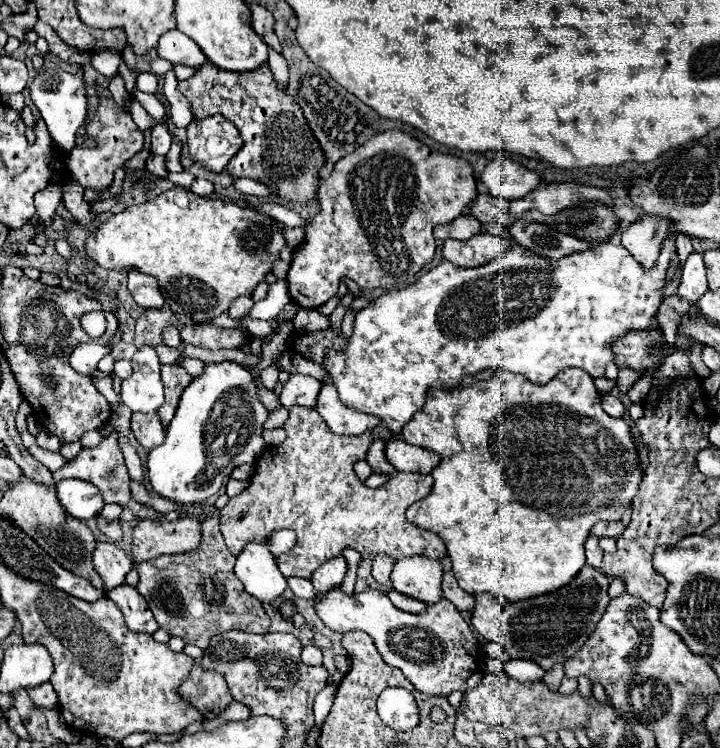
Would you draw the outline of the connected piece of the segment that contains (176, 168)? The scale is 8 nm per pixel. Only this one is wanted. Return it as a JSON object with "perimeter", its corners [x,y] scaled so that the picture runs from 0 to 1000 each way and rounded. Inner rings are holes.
{"perimeter":[[[238,179],[239,183],[239,194],[235,201],[235,203],[229,209],[229,219],[236,230],[243,230],[243,231],[250,231],[256,226],[250,221],[250,203],[251,203],[251,191],[249,187],[242,187],[240,180]]]}

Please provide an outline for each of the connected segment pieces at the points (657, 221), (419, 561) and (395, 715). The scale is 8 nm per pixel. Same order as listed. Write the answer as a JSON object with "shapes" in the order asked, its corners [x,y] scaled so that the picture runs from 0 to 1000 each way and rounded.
{"shapes":[[[[892,287],[864,311],[864,328],[897,362],[911,354],[911,346],[917,341],[914,330],[919,325],[919,317],[928,311],[928,301],[931,293],[925,290]]],[[[575,742],[547,753],[543,775],[550,790],[600,809],[614,801],[614,769],[611,750],[592,742]]],[[[542,918],[525,932],[525,953],[533,969],[547,977],[572,977],[581,969],[581,945],[569,924]]]]}

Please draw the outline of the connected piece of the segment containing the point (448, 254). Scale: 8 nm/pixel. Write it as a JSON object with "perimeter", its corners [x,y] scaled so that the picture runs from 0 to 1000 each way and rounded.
{"perimeter":[[[664,311],[650,322],[631,322],[631,320],[617,322],[614,341],[617,346],[639,357],[667,357],[675,349],[697,341],[708,330],[708,325],[711,325],[708,317],[700,320],[681,311]]]}

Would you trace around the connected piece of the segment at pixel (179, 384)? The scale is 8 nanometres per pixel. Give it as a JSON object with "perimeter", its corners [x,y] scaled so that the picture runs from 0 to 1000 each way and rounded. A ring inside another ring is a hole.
{"perimeter":[[[225,488],[225,509],[228,509],[228,523],[231,523],[231,536],[219,547],[219,552],[222,552],[225,566],[233,568],[247,547],[253,523],[267,509],[267,501],[253,488]]]}

